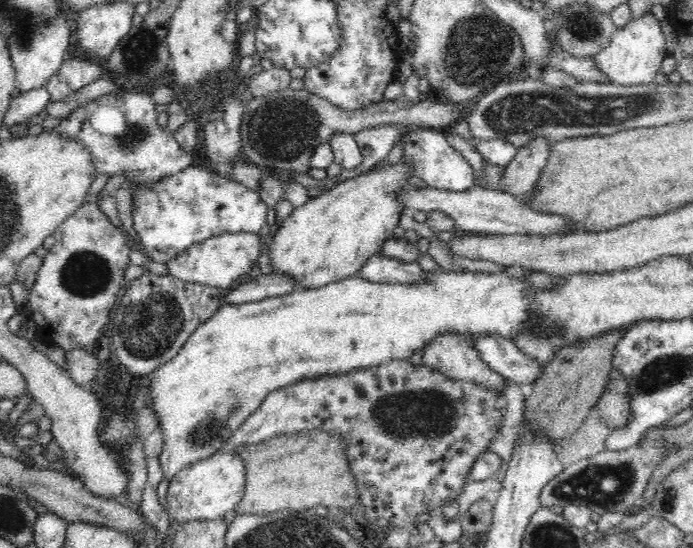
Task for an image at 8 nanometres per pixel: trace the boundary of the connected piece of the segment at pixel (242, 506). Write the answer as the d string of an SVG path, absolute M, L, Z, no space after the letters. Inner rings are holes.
M314 429L308 432L281 434L258 444L240 444L232 448L244 461L244 492L238 504L234 506L234 512L238 515L266 515L284 509L308 510L320 505L328 509L334 506L346 509L358 504L356 481L350 473L342 444L343 440L338 435Z

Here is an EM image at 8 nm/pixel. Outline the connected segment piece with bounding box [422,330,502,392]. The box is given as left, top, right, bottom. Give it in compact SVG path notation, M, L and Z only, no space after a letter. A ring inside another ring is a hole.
M444 330L422 348L422 360L446 376L473 380L502 392L502 375L494 372L478 355L465 334Z

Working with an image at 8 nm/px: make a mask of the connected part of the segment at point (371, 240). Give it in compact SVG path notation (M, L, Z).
M400 161L396 165L369 171L353 179L346 179L339 185L324 191L320 196L311 197L302 207L296 207L292 214L278 224L268 244L268 258L272 273L282 273L294 279L296 288L315 289L334 281L344 280L348 277L359 276L362 267L371 256L378 253L384 240L392 236L392 230L399 225L400 216L405 212L399 202L397 194L399 189L408 184L408 176L412 171Z

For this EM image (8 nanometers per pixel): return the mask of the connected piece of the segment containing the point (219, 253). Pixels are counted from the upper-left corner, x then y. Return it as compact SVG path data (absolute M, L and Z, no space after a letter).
M224 233L190 244L183 252L178 252L174 258L164 262L168 275L184 282L197 282L215 286L223 291L231 289L236 282L246 276L252 268L252 263L260 256L260 236L257 233Z

